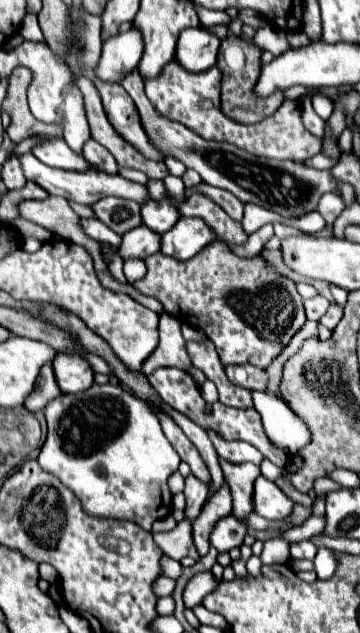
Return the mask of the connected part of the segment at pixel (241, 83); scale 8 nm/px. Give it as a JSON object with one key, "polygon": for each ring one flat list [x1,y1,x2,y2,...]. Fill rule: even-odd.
{"polygon":[[235,38,235,44,243,44,243,58,245,58,245,64,231,70,229,66,225,66,225,44,219,48,219,56,217,56,217,66,223,74,223,80,221,80,221,110,227,118,235,120,235,122,243,122,243,124,253,124,253,122,259,122,267,116,271,116,283,102,283,94,279,92,279,96,271,96,267,100,255,100,255,96,251,96,251,88,255,86,255,80,259,76,259,68,261,68,261,50,251,42,251,40,245,40,245,38]]}

